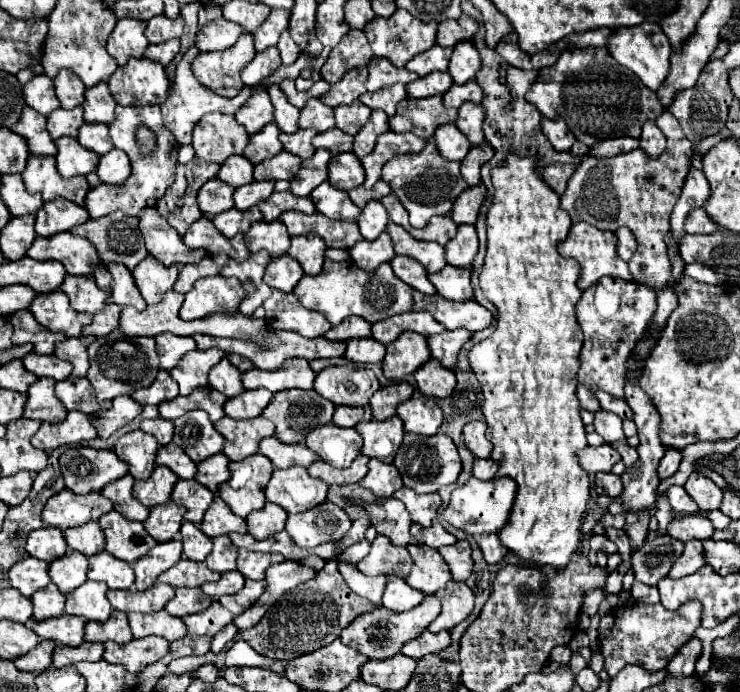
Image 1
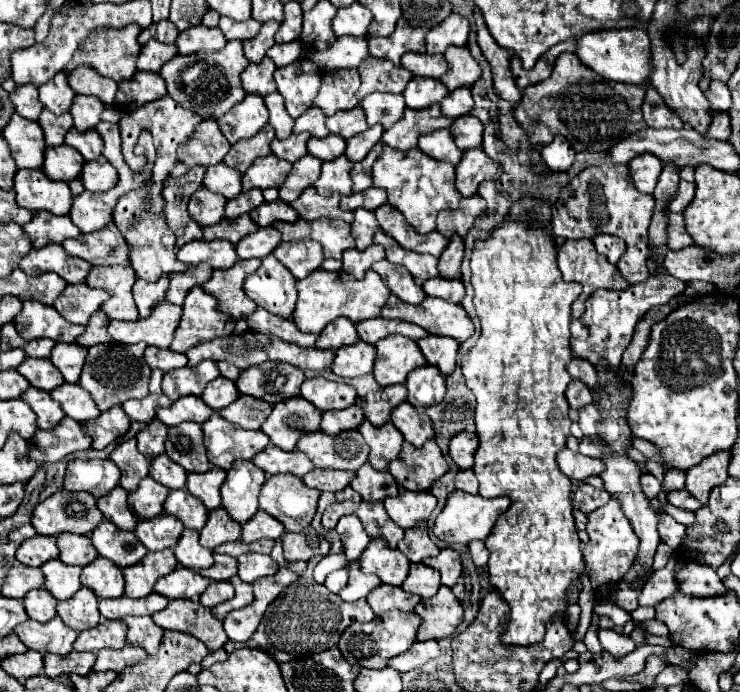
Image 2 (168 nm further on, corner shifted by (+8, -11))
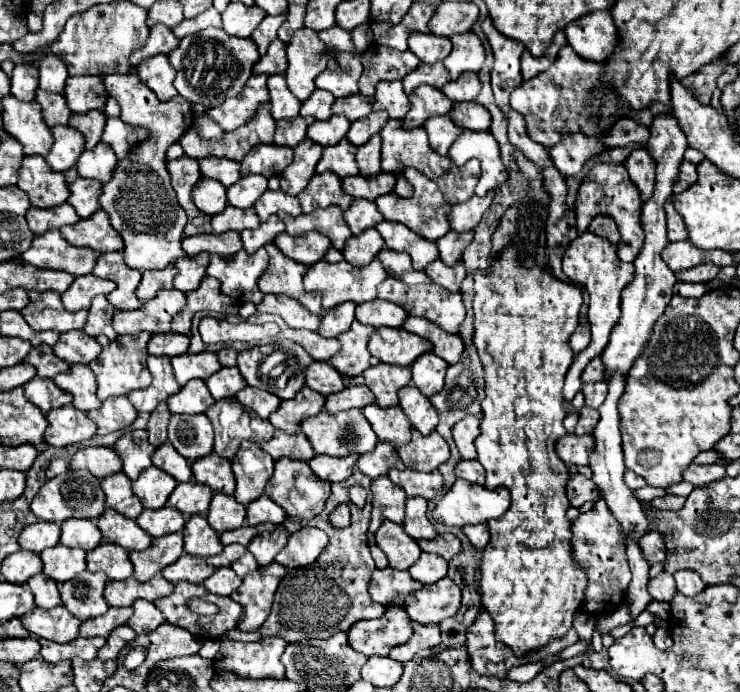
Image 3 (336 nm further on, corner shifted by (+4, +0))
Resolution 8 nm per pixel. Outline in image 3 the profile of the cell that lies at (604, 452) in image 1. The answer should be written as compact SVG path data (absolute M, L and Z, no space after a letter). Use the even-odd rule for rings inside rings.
M563 435L555 445L559 457L569 465L587 465L591 449L595 449L595 439L591 435Z

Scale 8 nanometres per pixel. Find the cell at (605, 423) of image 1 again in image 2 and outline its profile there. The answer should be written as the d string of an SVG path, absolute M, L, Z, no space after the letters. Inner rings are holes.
M585 404L583 408L579 408L579 426L585 436L595 436L597 422L599 422L599 412L593 404Z

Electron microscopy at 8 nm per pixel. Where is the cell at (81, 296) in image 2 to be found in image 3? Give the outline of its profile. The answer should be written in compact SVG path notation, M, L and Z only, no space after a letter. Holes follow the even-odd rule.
M81 275L81 277L75 277L71 287L61 297L63 297L63 305L71 313L77 313L81 309L89 309L93 297L107 295L113 289L115 289L115 283L109 279L101 279L95 275Z

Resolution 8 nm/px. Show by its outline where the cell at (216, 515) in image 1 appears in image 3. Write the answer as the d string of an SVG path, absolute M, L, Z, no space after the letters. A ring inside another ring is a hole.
M215 493L211 499L207 519L209 519L209 525L217 533L225 533L225 531L237 529L245 523L245 507L241 503L237 503L233 495Z

